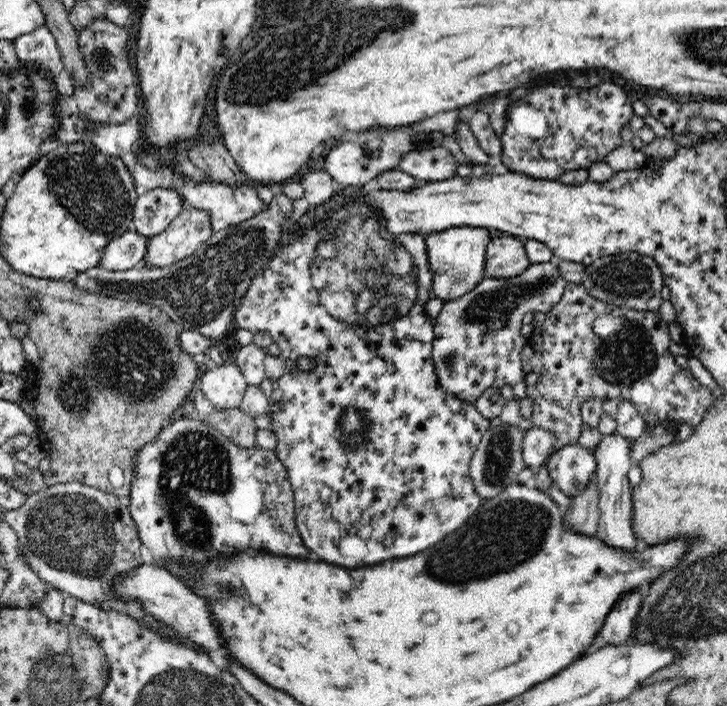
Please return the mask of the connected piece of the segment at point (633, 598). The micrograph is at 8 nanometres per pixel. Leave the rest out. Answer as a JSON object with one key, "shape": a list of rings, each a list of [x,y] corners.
{"shape":[[[632,590],[618,604],[614,604],[614,610],[610,610],[610,616],[606,616],[602,626],[602,638],[614,644],[626,642],[626,638],[632,638],[634,634],[634,620],[640,612],[642,604],[642,590]]]}

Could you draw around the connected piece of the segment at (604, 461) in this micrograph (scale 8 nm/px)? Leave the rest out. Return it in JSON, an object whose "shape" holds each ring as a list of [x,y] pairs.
{"shape":[[[614,430],[610,434],[600,434],[600,444],[594,448],[588,448],[594,455],[597,466],[598,484],[600,486],[600,496],[598,508],[600,511],[600,522],[598,522],[598,538],[612,548],[626,548],[626,550],[638,550],[638,542],[632,532],[632,484],[628,479],[628,471],[633,463],[631,462],[632,447],[637,438],[628,438],[625,434]]]}

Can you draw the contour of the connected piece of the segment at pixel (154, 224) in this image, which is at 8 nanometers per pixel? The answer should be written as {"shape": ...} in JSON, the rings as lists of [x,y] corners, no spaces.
{"shape":[[[157,188],[137,195],[132,222],[138,235],[152,238],[164,232],[180,214],[182,201],[176,191]]]}

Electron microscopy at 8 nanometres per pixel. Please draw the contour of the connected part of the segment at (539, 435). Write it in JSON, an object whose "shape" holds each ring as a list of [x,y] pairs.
{"shape":[[[541,426],[527,430],[521,444],[521,453],[527,466],[541,467],[544,465],[556,439],[557,434],[553,430],[547,430]]]}

